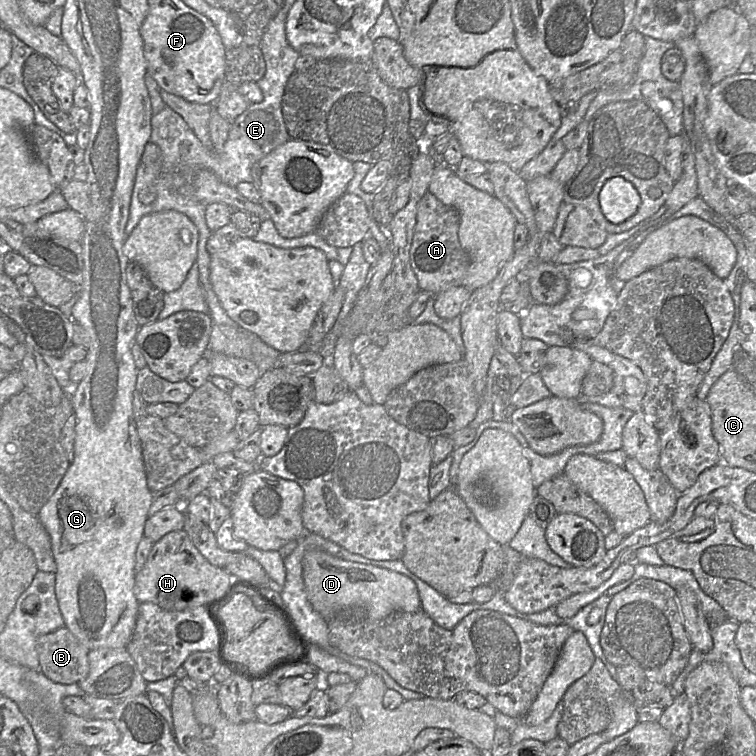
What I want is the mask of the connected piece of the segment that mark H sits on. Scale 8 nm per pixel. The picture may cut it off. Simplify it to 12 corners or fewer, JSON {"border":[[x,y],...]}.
{"border":[[184,530],[164,535],[136,573],[139,603],[209,606],[231,576]]}

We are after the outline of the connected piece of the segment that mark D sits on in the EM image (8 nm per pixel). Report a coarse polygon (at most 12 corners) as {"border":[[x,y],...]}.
{"border":[[318,548],[304,553],[309,603],[326,620],[421,609],[417,586]]}

